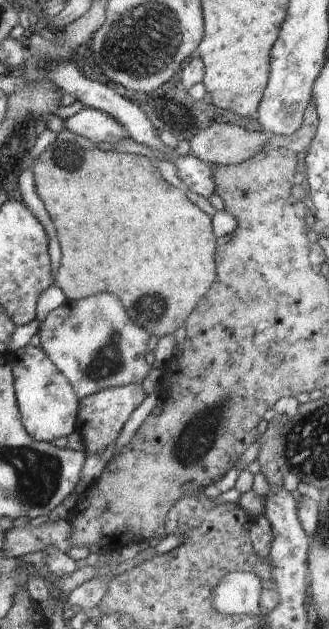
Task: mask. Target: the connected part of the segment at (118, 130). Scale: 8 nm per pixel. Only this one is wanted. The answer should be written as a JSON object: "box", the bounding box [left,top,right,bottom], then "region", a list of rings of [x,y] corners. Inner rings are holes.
{"box":[52,108,130,145],"region":[[[84,108],[78,113],[65,118],[63,121],[52,119],[52,125],[58,129],[82,135],[98,144],[100,141],[108,141],[116,145],[121,139],[130,138],[128,129],[107,112]]]}

